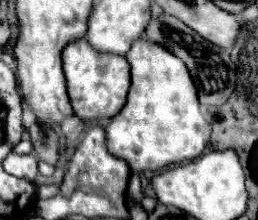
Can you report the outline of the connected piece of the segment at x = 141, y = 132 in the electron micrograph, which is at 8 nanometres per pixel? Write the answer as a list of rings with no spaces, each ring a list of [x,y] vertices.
[[[146,39],[134,41],[126,59],[132,67],[132,87],[126,105],[104,129],[108,151],[126,159],[130,173],[156,171],[170,163],[200,157],[210,139],[210,125],[200,111],[196,85],[186,65],[168,49]]]

